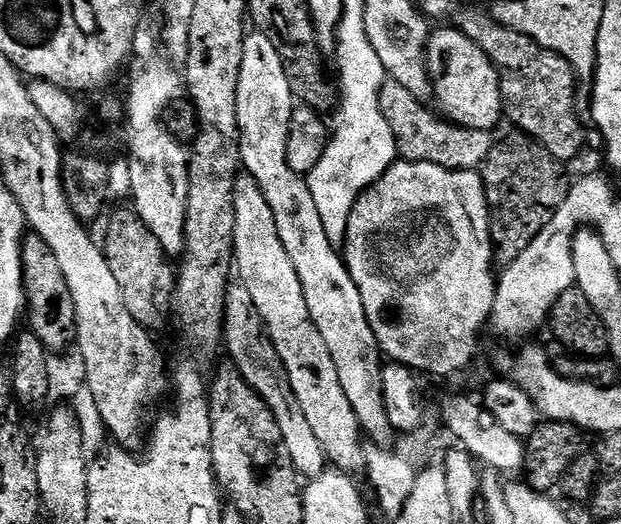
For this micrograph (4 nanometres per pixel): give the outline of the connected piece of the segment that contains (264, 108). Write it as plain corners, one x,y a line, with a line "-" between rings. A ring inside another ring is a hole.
259,32
248,33
244,40
236,88
242,167
255,178
271,207
283,248
287,248
287,256
291,256
295,272
299,272
299,284
303,284
307,312
315,328
319,328
319,336
323,336
327,352
331,352
331,360
335,360
339,384
343,384
343,392
347,392
347,400
351,400
351,408
355,408
362,431
377,442
385,442
389,437
394,437
395,431
381,401
377,337
367,320
361,293
349,274
344,257
329,243
323,231
308,181
295,173
287,160
286,150
294,109
295,99
277,46

